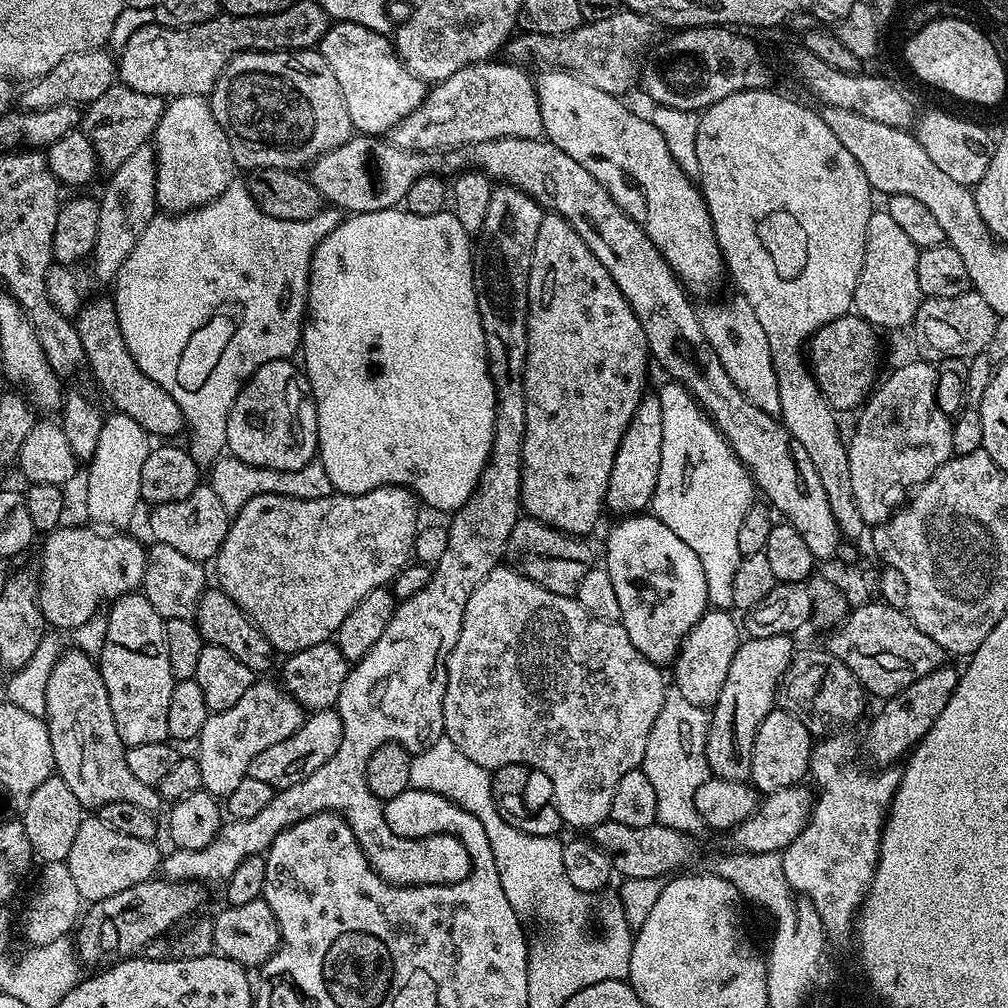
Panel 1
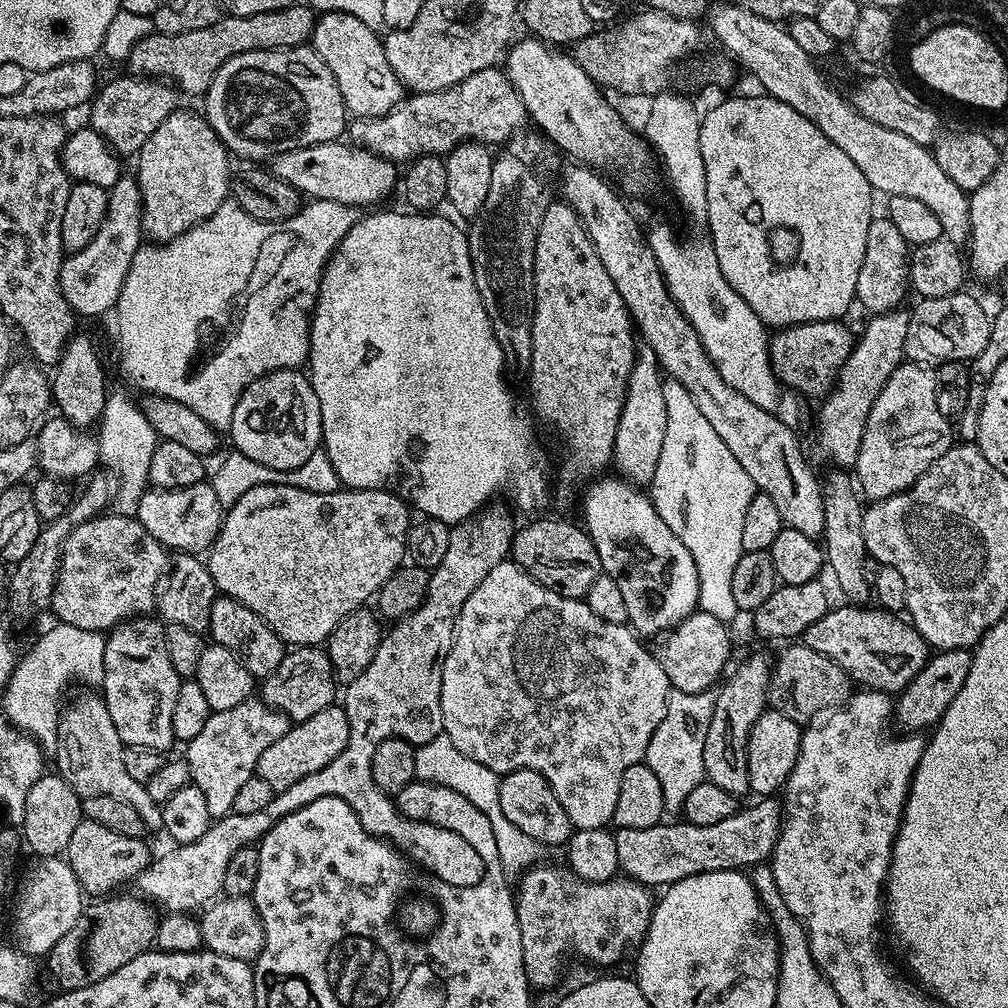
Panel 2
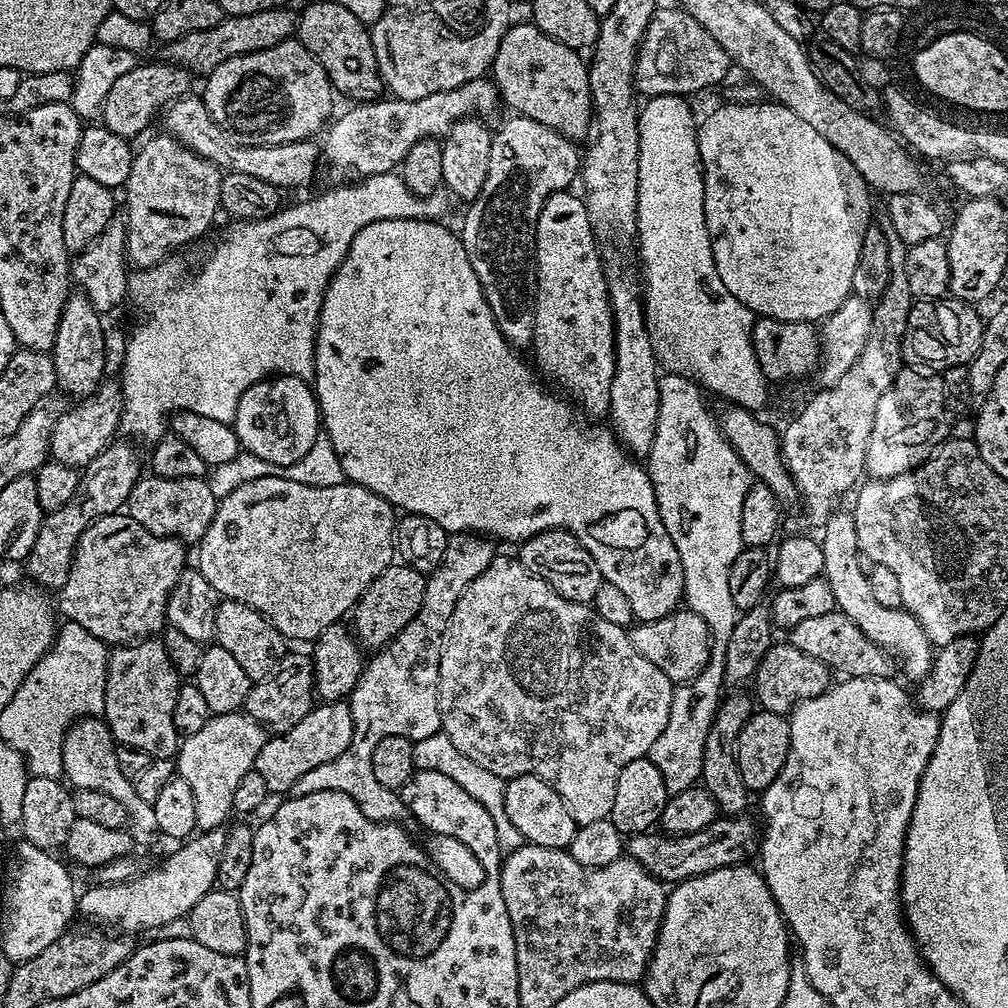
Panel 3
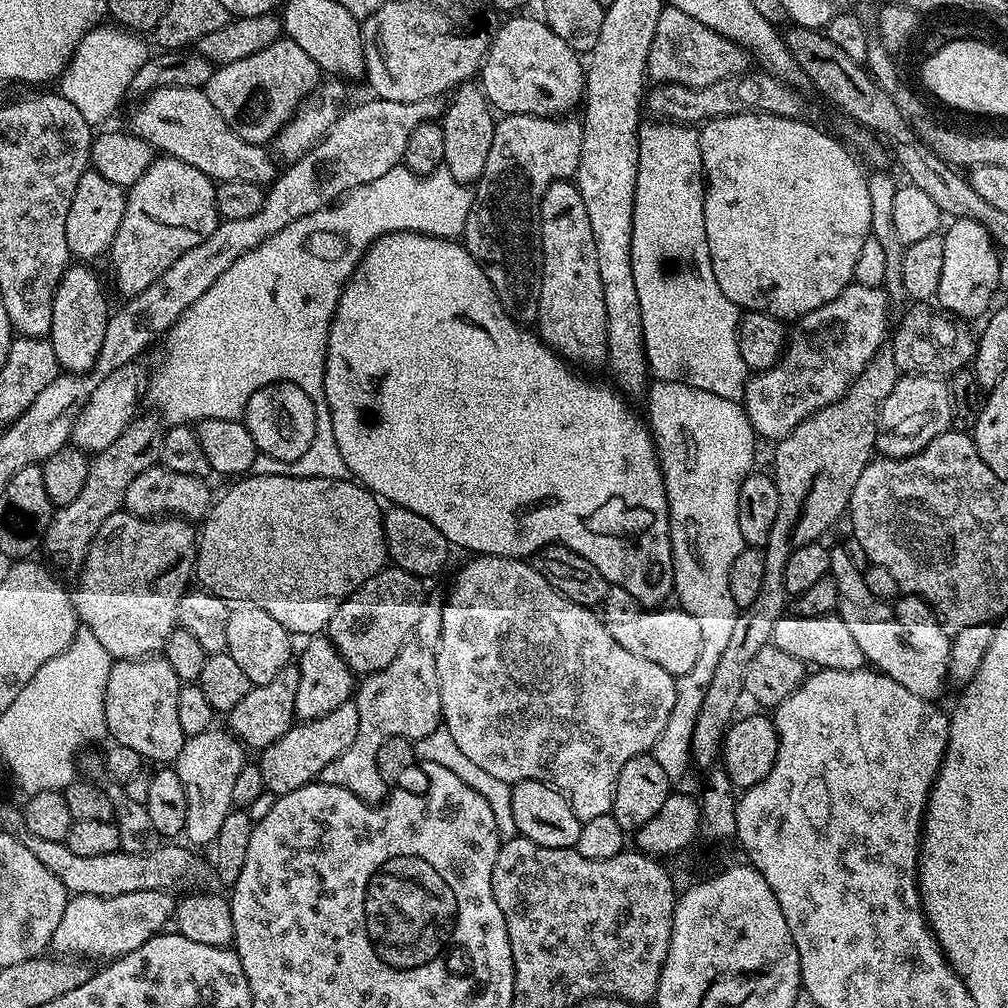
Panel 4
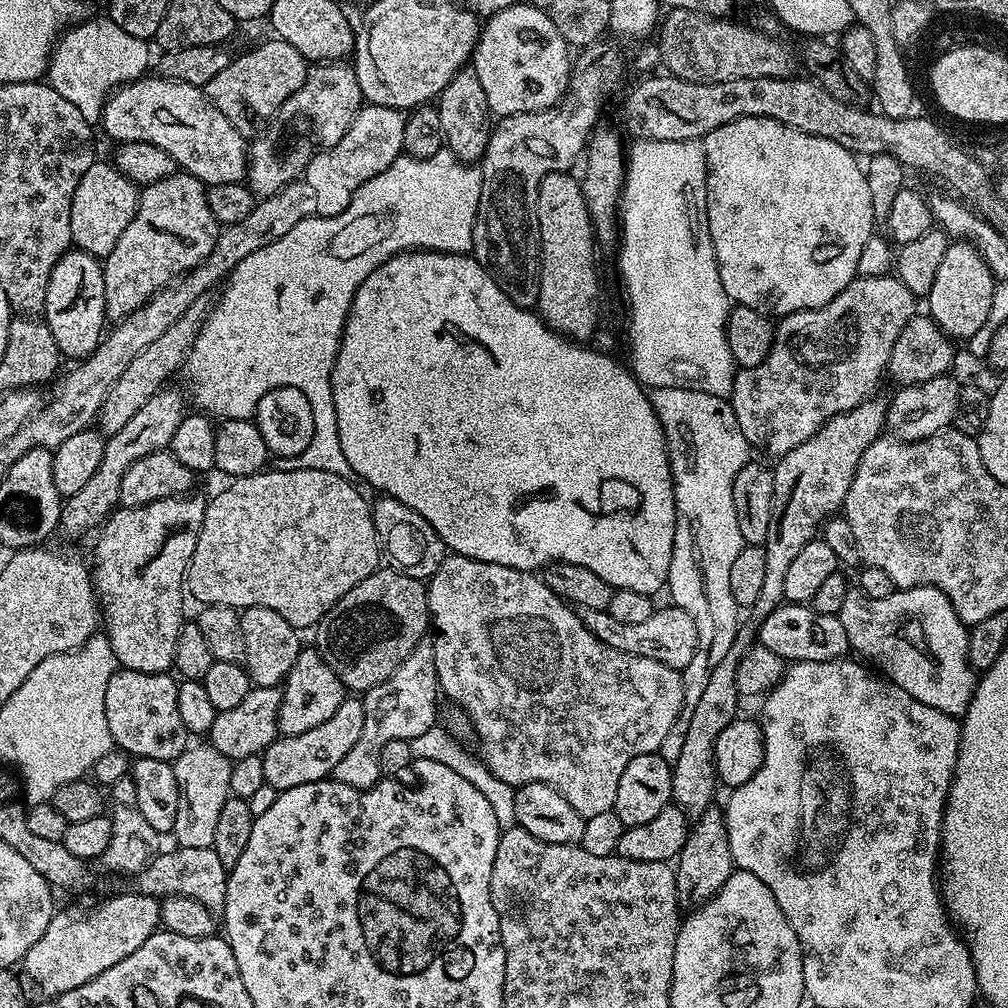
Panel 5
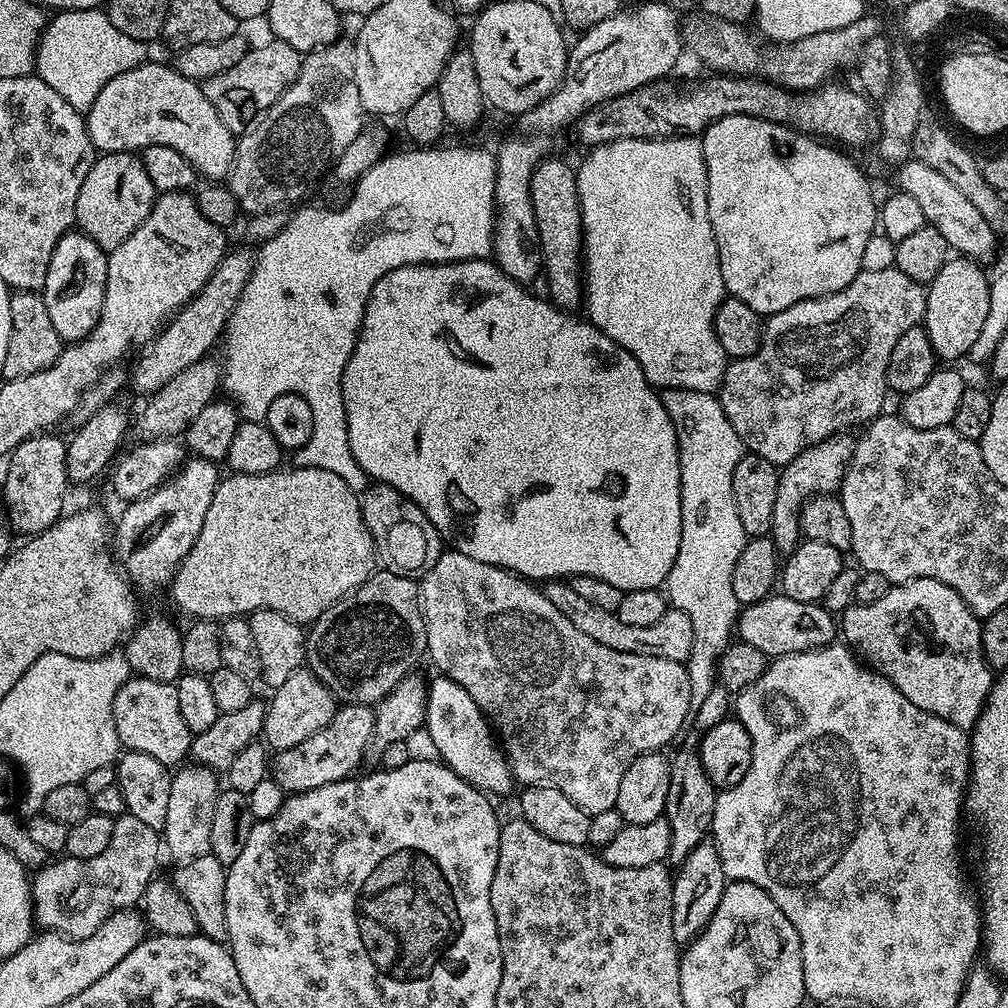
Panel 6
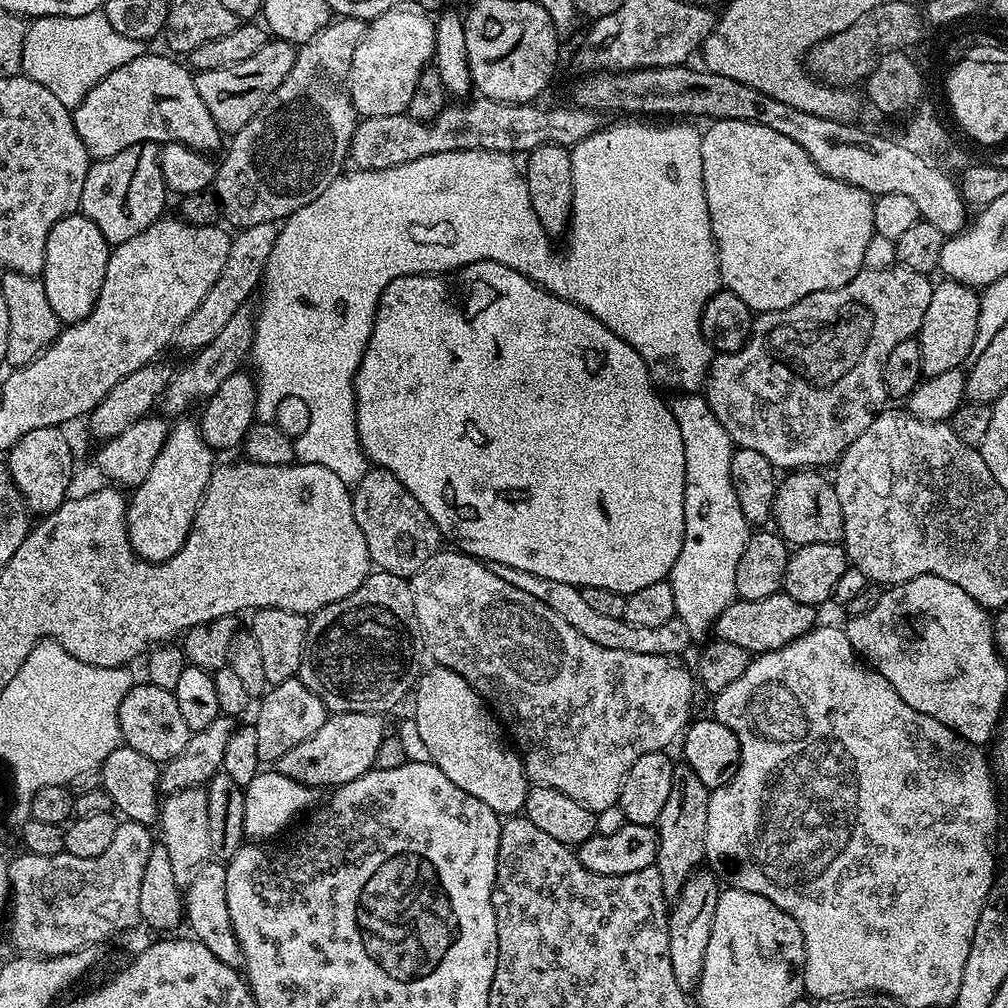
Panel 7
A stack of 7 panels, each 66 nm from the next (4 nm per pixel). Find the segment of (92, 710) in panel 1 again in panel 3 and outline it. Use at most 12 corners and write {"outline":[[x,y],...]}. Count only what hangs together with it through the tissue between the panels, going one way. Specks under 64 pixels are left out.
{"outline":[[86,716],[64,736],[63,775],[126,806],[133,845],[160,836],[150,802],[118,766],[116,739]]}

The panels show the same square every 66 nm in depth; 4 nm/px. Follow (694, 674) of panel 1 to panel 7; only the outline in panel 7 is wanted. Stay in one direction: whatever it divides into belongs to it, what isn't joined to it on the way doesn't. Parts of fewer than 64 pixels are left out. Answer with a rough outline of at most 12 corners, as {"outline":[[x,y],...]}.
{"outline":[[514,566],[492,572],[546,602],[578,634],[630,654],[680,656],[686,622],[630,626],[583,600],[575,584]]}

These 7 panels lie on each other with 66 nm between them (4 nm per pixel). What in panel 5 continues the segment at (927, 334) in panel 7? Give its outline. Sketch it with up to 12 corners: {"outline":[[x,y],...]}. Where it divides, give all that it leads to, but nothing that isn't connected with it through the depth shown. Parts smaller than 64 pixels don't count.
{"outline":[[949,243],[927,315],[967,342],[990,318],[997,279],[976,245]]}

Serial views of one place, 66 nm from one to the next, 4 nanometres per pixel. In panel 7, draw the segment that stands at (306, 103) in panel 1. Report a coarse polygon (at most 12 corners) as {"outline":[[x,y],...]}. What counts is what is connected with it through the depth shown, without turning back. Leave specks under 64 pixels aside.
{"outline":[[269,39],[258,54],[196,72],[221,133],[245,128],[282,86],[296,48]]}

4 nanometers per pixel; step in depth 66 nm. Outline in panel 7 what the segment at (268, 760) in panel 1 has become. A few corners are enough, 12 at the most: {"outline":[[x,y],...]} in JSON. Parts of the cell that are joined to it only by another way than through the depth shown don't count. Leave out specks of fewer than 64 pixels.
{"outline":[[338,712],[275,771],[331,790],[374,767],[375,712]]}

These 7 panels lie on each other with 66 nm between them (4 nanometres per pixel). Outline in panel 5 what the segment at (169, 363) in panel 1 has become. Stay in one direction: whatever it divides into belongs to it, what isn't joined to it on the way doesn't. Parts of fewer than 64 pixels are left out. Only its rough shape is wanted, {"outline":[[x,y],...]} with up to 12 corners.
{"outline":[[401,154],[337,216],[246,254],[190,396],[297,388],[332,444],[354,294],[400,252],[471,253],[479,167]]}

